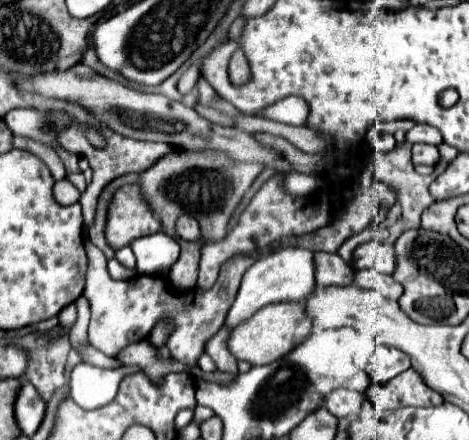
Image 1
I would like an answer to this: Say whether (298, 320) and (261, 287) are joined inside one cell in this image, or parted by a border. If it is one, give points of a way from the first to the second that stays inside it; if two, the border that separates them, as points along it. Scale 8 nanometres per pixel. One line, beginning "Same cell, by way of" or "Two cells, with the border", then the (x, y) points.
Two cells, with the border (230, 332), (241, 323), (249, 320), (264, 306), (281, 301), (304, 302)

